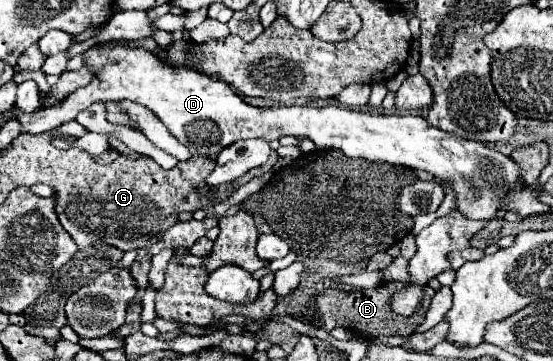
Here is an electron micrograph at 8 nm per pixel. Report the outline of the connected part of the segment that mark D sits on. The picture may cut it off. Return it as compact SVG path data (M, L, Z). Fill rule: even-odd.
M116 46L112 50L90 50L86 52L86 66L96 70L98 78L92 84L72 92L62 106L40 108L34 114L18 114L24 128L22 132L48 132L62 122L74 120L78 112L94 102L132 100L150 108L168 128L168 132L190 150L190 154L218 154L232 142L246 138L278 140L284 134L304 136L314 140L316 148L338 148L348 158L366 158L372 162L390 162L426 170L438 182L448 184L456 192L456 208L462 210L466 218L474 220L500 218L504 212L502 202L524 186L522 174L518 174L518 162L514 162L510 156L504 156L482 142L464 140L456 134L438 130L420 116L370 114L340 106L254 108L232 92L222 80L206 78L186 68L172 68L142 48Z

